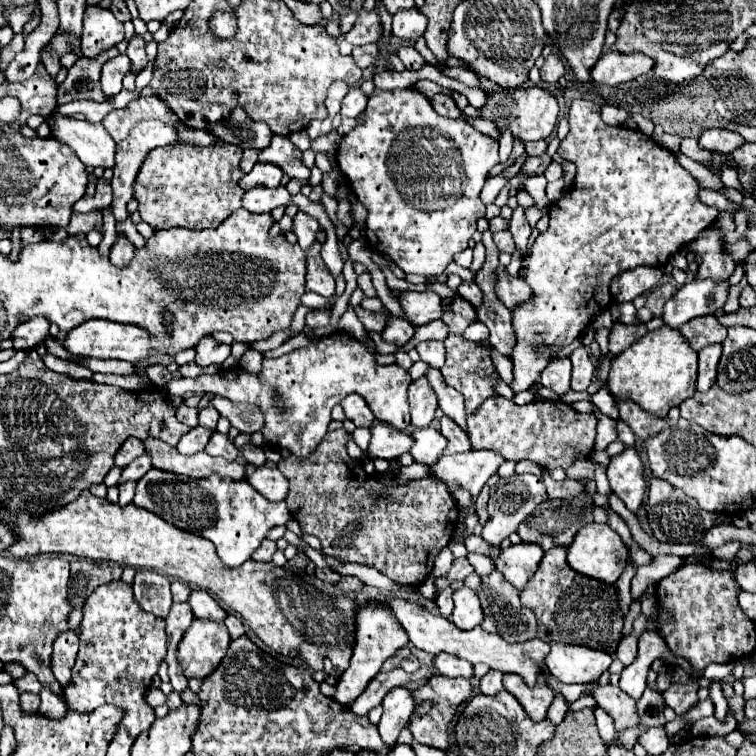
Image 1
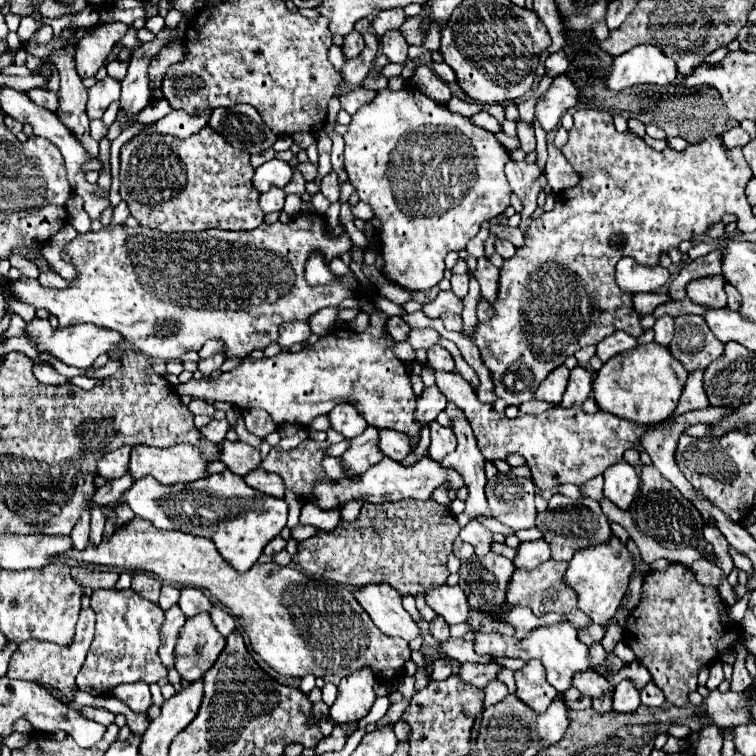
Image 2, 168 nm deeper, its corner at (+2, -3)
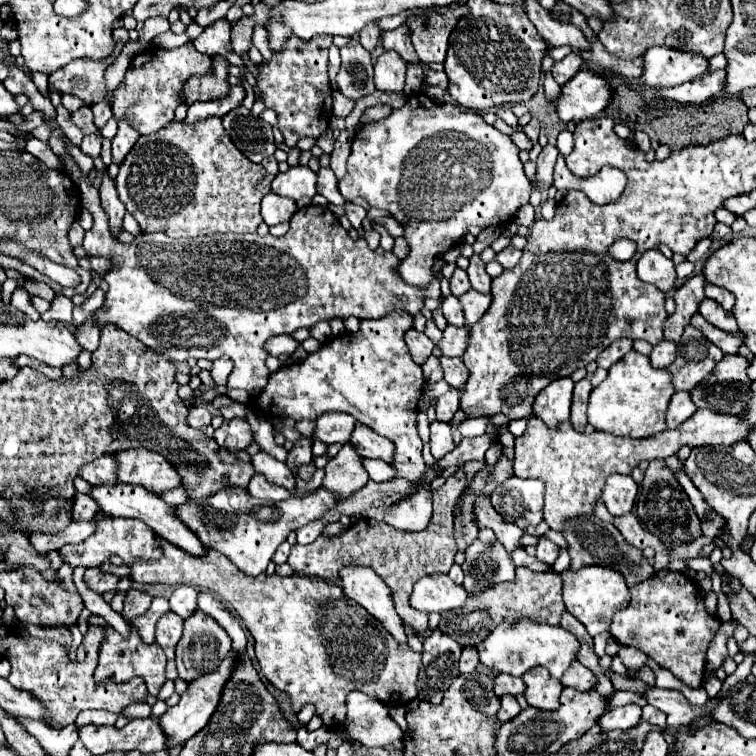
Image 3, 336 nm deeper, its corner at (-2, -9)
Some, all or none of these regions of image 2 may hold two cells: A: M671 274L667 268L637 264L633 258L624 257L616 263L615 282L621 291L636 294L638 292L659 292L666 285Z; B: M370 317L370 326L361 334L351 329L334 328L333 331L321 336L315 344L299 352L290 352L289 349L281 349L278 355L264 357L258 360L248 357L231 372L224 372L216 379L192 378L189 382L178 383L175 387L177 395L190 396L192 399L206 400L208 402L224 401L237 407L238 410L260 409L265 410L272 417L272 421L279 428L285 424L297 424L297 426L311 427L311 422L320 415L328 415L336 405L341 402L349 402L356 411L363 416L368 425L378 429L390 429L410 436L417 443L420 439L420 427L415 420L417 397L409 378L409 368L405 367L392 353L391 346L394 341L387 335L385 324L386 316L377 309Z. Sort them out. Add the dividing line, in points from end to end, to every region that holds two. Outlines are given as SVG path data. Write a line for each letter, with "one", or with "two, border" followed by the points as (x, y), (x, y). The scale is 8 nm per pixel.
A: one
B: one

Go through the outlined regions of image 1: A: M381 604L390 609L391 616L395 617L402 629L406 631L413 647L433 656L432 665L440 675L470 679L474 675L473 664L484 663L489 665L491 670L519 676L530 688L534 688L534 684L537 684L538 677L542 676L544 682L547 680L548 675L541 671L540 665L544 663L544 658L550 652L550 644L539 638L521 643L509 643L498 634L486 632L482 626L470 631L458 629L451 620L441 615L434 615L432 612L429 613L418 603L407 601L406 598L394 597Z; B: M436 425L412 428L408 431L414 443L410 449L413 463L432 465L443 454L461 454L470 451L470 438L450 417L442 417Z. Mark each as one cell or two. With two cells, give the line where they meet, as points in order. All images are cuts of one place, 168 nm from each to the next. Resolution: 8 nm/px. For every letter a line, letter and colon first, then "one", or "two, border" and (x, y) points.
A: two, border (433, 656), (439, 652), (445, 652), (473, 663)
B: two, border (438, 426), (439, 432), (446, 440), (443, 453)

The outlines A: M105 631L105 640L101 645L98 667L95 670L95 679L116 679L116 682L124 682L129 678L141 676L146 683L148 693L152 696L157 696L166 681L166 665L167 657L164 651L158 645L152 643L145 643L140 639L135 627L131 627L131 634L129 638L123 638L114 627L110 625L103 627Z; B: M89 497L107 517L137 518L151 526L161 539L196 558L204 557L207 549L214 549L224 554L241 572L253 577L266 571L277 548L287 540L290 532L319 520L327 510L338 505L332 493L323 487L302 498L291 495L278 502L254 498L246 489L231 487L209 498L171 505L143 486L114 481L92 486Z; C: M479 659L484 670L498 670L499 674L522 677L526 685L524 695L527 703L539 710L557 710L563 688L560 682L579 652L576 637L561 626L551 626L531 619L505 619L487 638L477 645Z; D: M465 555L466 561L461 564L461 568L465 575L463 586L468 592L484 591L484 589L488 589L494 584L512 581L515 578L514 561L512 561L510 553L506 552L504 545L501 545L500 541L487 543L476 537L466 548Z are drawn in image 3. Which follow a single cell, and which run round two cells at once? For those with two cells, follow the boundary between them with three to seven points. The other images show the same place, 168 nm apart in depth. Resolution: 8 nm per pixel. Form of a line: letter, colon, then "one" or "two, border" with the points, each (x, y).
A: one
B: two, border (177, 505), (178, 516), (207, 548)
C: two, border (522, 676), (528, 669), (539, 665), (543, 666), (551, 675), (559, 680)
D: one

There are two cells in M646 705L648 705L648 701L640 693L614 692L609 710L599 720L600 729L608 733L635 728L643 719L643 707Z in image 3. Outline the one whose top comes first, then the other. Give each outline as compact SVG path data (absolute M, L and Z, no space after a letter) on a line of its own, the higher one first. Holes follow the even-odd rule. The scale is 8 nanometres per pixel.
M617 691L612 694L611 705L609 705L609 709L630 704L637 704L637 706L644 707L648 705L648 701L646 701L644 695L641 695L640 693L637 694L631 691Z
M637 704L623 705L609 709L599 720L605 733L615 730L631 730L643 719L643 707Z

